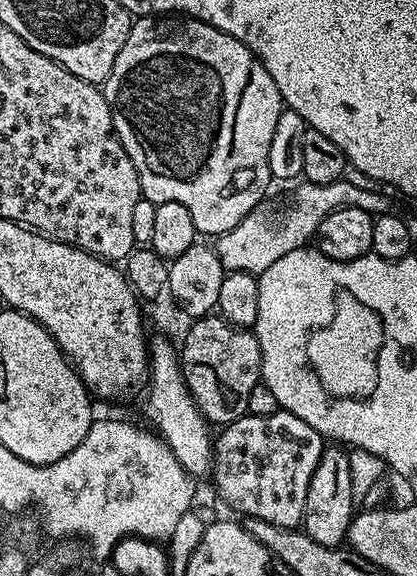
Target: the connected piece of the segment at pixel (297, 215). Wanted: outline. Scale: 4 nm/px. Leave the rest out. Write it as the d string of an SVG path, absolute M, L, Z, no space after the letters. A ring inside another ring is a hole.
M306 180L300 181L291 199L284 204L283 210L274 210L268 204L260 204L254 212L245 216L237 228L229 228L229 232L218 235L214 239L213 249L220 258L224 271L249 272L256 276L263 274L265 268L270 268L281 256L293 252L297 248L308 245L318 235L321 228L321 220L329 216L342 206L361 208L372 216L377 214L392 213L393 206L383 194L378 194L370 185L358 186L355 182L340 180L333 184L313 184Z

